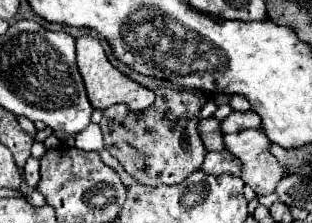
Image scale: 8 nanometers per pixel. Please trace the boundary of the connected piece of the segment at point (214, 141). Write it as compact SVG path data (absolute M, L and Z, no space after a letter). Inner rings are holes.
M208 117L208 119L202 119L200 123L200 135L202 135L202 141L204 141L204 147L206 151L224 151L224 133L220 129L220 121L216 117Z

